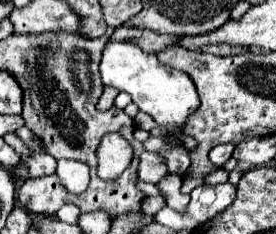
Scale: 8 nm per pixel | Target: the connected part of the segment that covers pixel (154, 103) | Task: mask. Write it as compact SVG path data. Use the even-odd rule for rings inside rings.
M114 40L106 44L102 62L100 62L100 74L102 82L106 86L114 86L120 92L126 92L132 96L132 102L138 106L140 112L146 112L154 118L156 126L162 128L162 138L166 142L172 142L174 146L170 150L158 152L158 156L164 158L164 164L168 168L168 174L184 174L190 166L190 156L188 150L184 148L184 142L180 138L186 120L196 108L200 106L200 98L196 94L196 86L190 80L188 74L174 70L166 64L160 64L156 54L142 52L140 46L124 40Z

